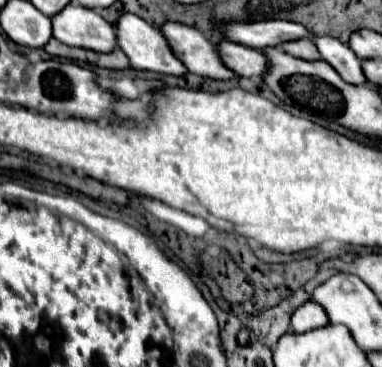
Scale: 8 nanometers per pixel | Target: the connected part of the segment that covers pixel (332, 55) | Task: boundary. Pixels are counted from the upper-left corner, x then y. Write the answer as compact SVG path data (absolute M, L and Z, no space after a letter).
M314 36L314 46L318 48L320 56L350 84L364 84L364 72L360 68L360 58L350 52L346 44L330 36Z

